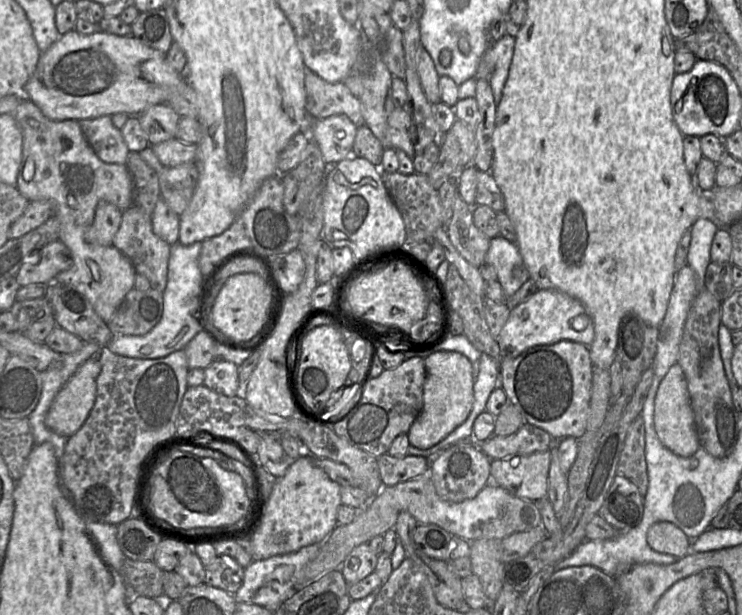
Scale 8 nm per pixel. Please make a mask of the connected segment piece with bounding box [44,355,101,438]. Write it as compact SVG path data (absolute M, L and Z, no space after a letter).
M98 355L84 362L55 396L45 425L54 433L69 438L85 423L96 399L96 379L101 372Z

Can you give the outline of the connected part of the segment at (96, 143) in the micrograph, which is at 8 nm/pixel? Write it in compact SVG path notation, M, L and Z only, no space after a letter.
M109 115L77 120L95 154L106 163L126 164L129 149Z

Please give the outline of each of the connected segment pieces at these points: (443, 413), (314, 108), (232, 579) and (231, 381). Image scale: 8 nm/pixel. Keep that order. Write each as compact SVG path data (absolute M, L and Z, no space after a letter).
M439 351L424 362L423 408L407 433L410 445L419 449L435 446L460 426L468 418L474 402L472 364L466 356L455 351Z
M314 72L305 73L306 110L314 119L345 114L357 126L364 125L362 105L343 82L327 82Z
M217 556L205 567L204 583L234 595L243 583L244 570L236 559Z
M213 361L204 369L204 385L210 390L233 397L241 392L239 366L229 361Z

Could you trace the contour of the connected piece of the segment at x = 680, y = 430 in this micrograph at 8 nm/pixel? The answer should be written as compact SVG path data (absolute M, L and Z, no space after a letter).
M678 363L670 367L658 387L654 402L654 427L662 445L677 456L691 457L700 448L687 381Z

